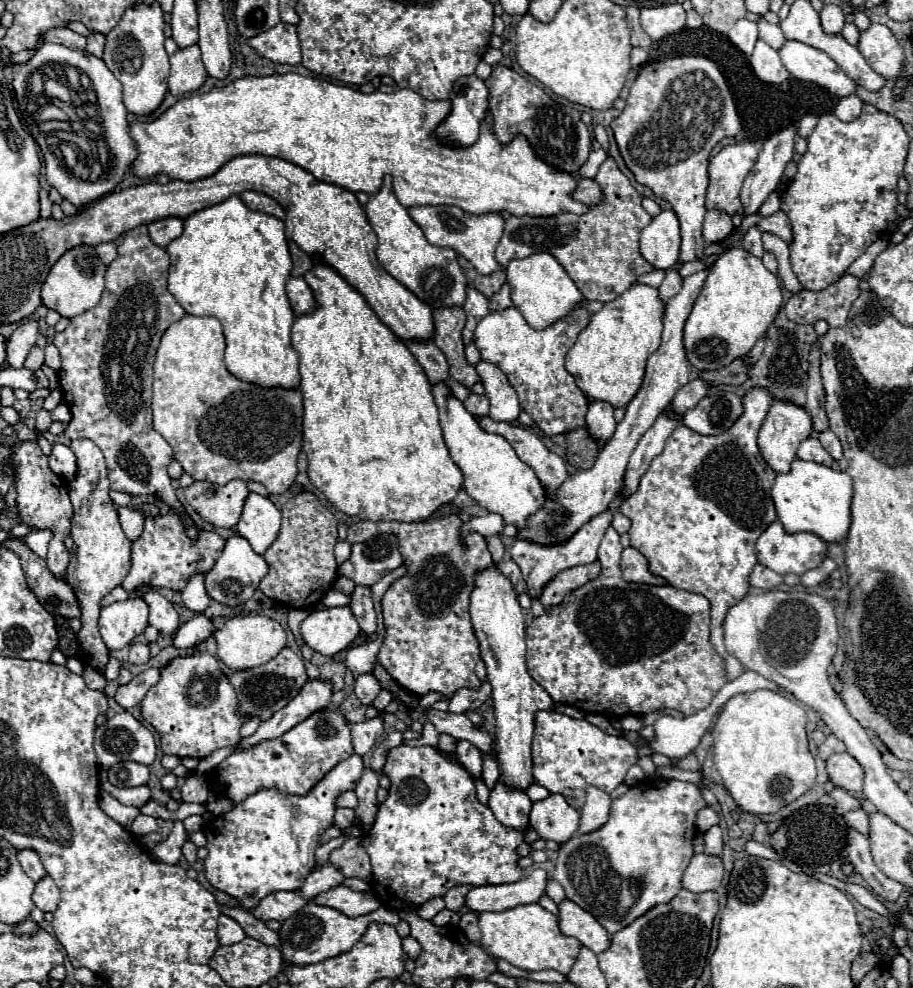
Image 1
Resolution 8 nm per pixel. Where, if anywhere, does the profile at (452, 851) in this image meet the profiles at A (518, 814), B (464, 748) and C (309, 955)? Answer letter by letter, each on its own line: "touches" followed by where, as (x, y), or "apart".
A: touches (502, 823)
B: touches (464, 767)
C: touches (391, 909)

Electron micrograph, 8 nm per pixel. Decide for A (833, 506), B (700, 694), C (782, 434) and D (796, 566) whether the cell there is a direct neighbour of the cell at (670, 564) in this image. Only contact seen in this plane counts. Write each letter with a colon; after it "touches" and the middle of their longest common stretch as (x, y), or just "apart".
A: touches (771, 496)
B: touches (709, 626)
C: touches (757, 442)
D: touches (758, 537)

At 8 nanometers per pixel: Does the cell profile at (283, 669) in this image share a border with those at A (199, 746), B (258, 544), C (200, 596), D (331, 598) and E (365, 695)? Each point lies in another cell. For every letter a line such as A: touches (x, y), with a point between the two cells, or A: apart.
A: touches (236, 698)
B: apart
C: apart
D: apart
E: apart

